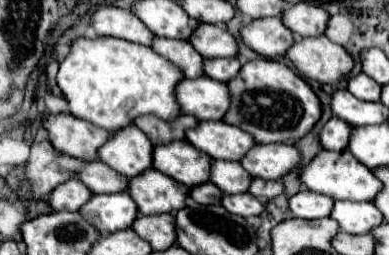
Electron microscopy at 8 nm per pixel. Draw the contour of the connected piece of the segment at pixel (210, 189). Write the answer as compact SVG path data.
M205 182L203 186L193 186L193 188L189 188L189 196L191 196L195 202L199 202L199 204L215 204L215 202L219 202L219 198L221 198L221 190L219 190L215 184Z

